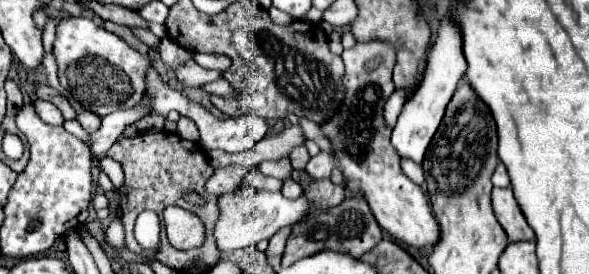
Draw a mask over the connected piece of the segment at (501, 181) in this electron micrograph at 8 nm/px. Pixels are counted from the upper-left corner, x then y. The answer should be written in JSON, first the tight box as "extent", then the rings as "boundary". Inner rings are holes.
{"extent":[493,163,509,187],"boundary":[[[503,163],[497,165],[495,173],[493,173],[493,185],[497,187],[509,187],[509,175],[507,175],[507,169]]]}

